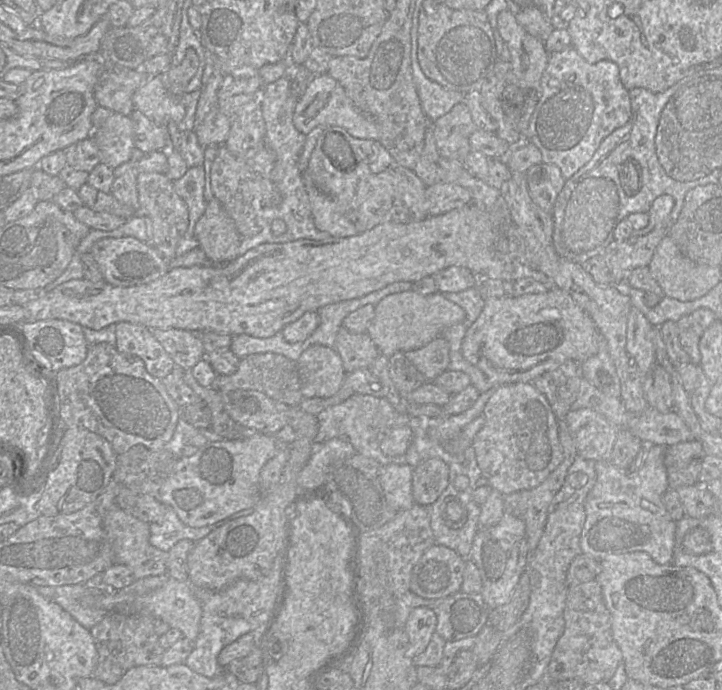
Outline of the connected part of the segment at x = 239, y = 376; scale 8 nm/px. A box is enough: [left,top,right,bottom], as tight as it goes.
[213,352,304,407]

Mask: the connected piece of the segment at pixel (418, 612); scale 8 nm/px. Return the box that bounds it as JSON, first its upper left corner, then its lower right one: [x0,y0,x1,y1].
[404,607,437,659]

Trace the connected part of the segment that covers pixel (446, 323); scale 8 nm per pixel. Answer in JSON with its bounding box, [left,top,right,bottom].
[367,289,465,358]

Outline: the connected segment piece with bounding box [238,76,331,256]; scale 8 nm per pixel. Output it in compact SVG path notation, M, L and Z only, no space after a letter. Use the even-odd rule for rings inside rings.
M283 76L273 83L266 84L259 95L266 127L265 144L276 156L271 180L280 191L282 202L276 207L265 207L258 212L256 223L260 227L260 232L253 237L242 237L238 256L264 243L286 243L299 239L323 240L331 236L328 232L320 231L315 227L303 172L298 168L298 159L303 150L306 135L299 132L293 124L293 114L299 98L291 92L291 80ZM275 219L281 219L286 223L287 230L284 234L272 233L271 224Z

